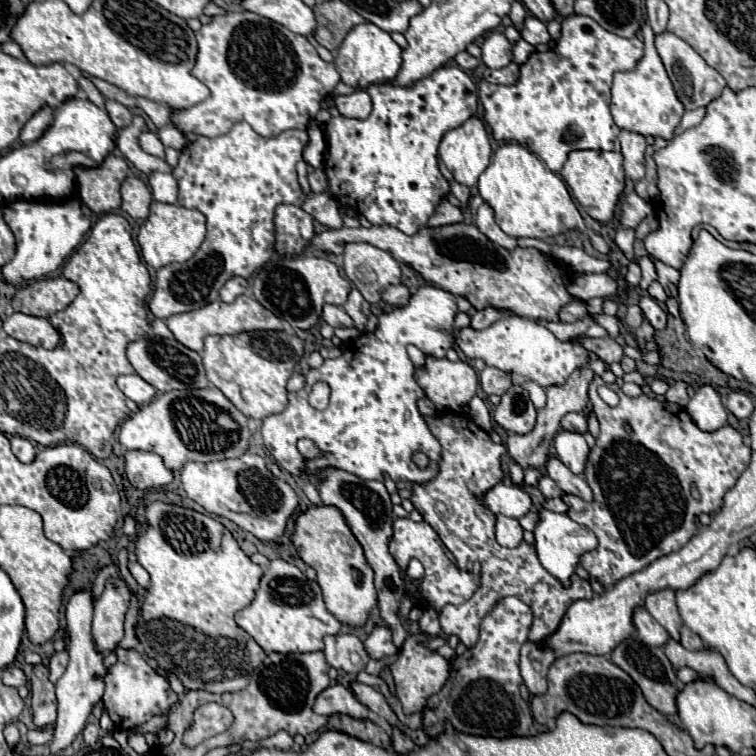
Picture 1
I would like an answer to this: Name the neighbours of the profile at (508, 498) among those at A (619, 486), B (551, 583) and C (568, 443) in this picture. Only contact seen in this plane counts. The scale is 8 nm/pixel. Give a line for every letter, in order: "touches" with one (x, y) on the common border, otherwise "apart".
A: apart
B: touches (483, 494)
C: apart

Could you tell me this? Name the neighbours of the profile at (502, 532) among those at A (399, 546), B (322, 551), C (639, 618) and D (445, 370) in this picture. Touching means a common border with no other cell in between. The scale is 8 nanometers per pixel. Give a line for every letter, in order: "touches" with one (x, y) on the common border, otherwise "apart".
A: apart
B: apart
C: apart
D: apart

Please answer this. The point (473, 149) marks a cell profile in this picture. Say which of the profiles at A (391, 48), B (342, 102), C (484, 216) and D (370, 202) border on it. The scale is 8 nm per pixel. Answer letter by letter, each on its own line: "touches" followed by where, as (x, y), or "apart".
A: apart
B: apart
C: apart
D: touches (453, 128)

